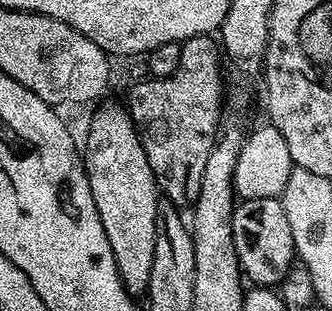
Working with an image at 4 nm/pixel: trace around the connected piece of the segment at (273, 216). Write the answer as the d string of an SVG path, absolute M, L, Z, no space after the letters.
M279 198L242 199L233 212L233 244L246 281L255 286L278 287L297 262L293 232L289 232L289 219Z

